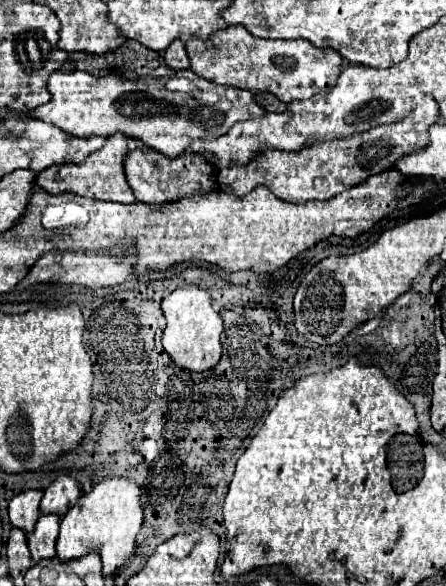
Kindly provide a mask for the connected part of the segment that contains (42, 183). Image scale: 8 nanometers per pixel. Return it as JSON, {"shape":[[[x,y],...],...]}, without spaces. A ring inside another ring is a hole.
{"shape":[[[114,133],[112,137],[106,139],[106,145],[88,155],[86,159],[86,167],[82,169],[82,165],[52,165],[46,171],[38,173],[36,185],[42,191],[48,193],[74,193],[78,197],[86,197],[86,199],[98,199],[98,201],[116,201],[116,203],[136,203],[136,197],[126,181],[124,175],[124,159],[128,155],[128,137],[122,133]]]}

